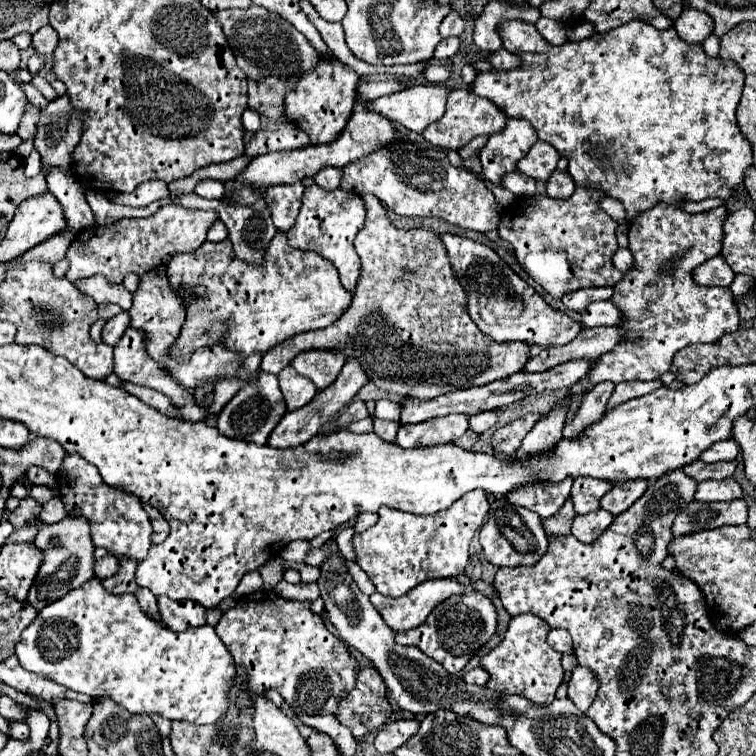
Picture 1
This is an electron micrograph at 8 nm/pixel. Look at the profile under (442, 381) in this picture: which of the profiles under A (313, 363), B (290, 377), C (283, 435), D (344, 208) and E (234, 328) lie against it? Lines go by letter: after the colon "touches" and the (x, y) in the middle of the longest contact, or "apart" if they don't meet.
A: touches (320, 349)
B: touches (282, 369)
C: touches (360, 365)
D: touches (354, 238)
E: touches (303, 332)

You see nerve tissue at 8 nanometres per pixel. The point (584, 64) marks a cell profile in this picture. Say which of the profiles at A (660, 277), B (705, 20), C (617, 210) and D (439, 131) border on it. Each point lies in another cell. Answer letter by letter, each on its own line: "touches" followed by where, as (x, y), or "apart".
A: touches (655, 205)
B: touches (684, 39)
C: touches (620, 203)
D: touches (489, 100)

